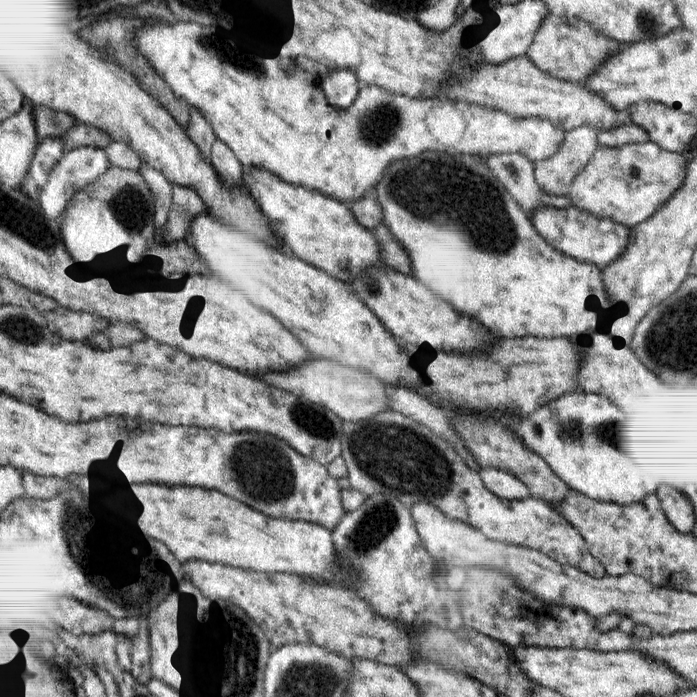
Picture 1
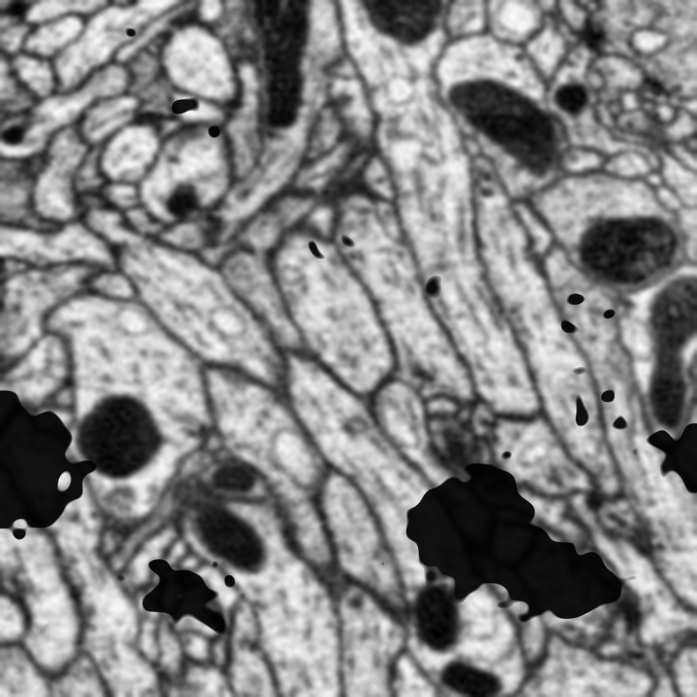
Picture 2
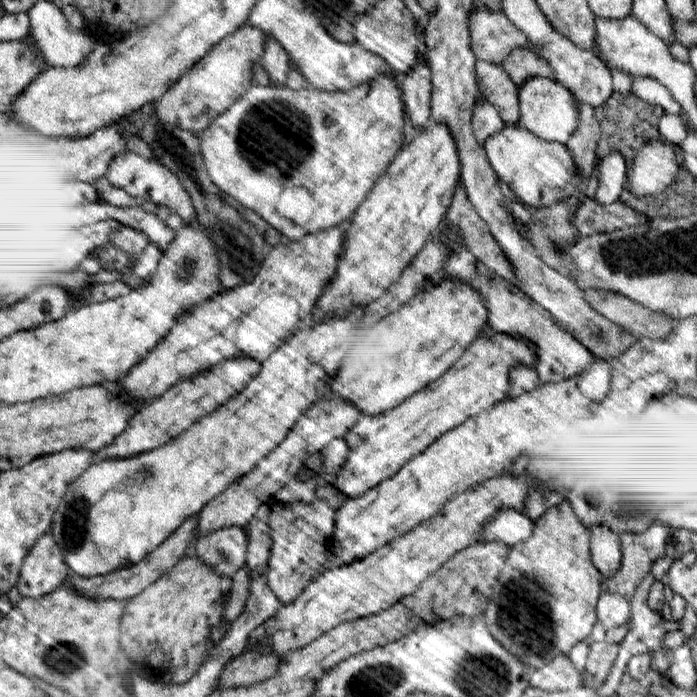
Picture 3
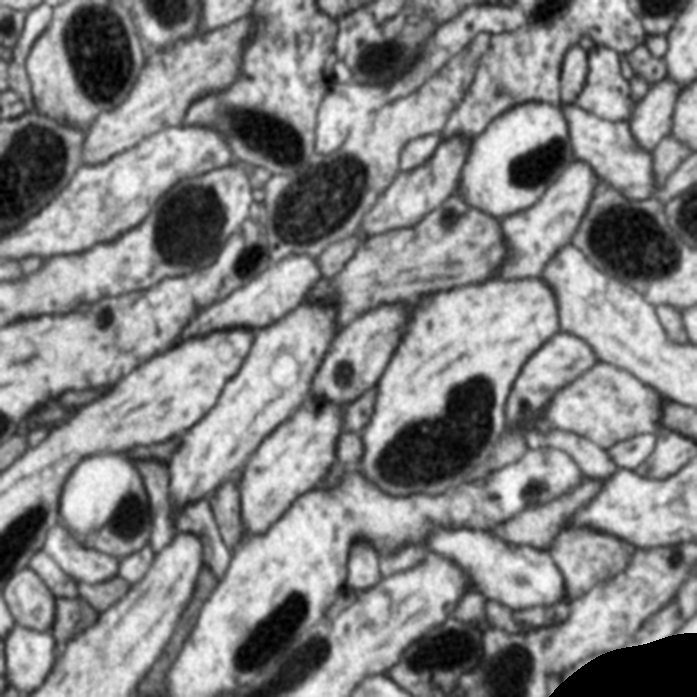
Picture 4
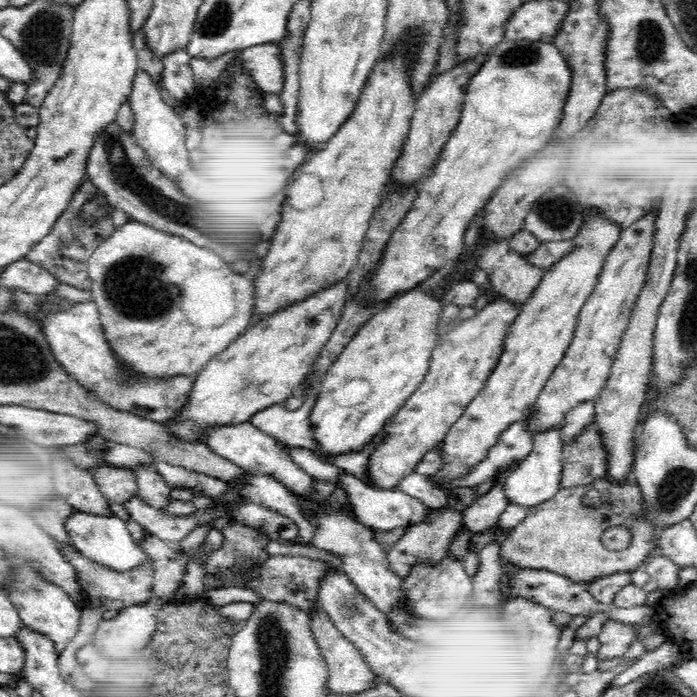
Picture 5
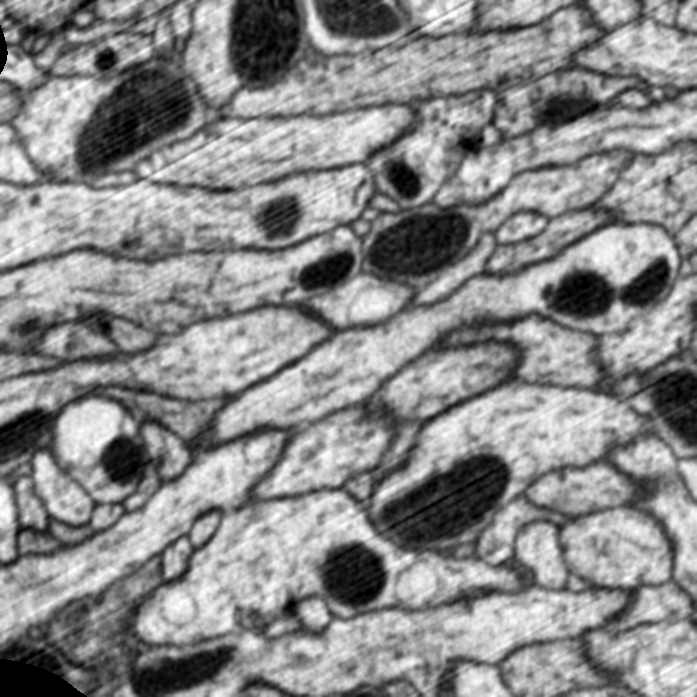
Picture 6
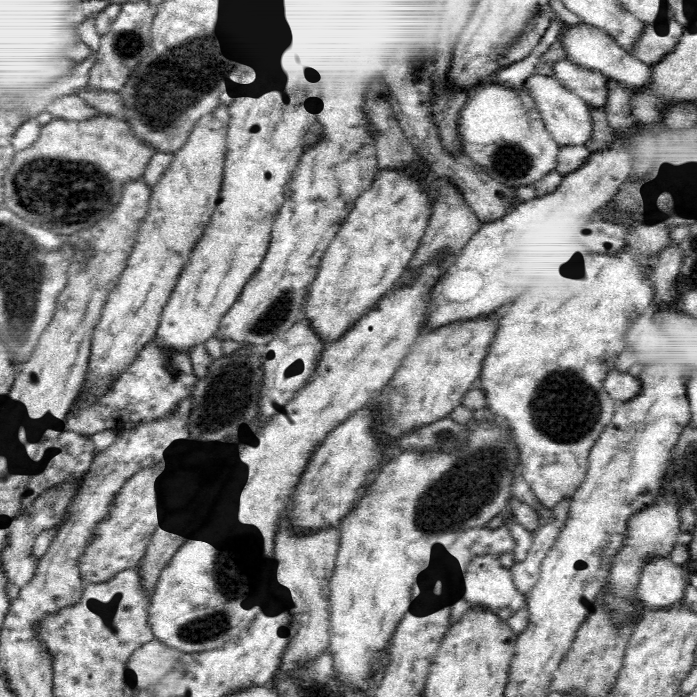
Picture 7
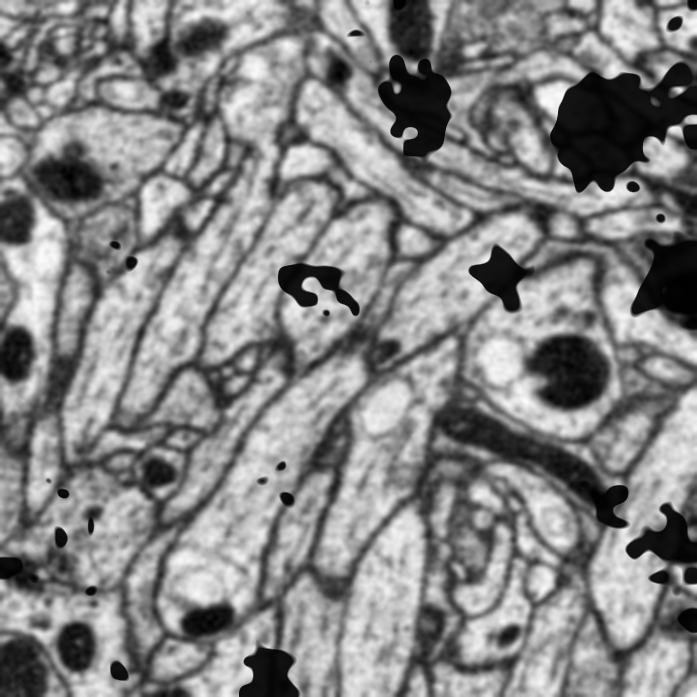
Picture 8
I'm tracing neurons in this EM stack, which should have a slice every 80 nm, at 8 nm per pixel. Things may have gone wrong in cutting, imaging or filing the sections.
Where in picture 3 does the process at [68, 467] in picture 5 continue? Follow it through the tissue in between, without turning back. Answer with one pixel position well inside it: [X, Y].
[497, 90]

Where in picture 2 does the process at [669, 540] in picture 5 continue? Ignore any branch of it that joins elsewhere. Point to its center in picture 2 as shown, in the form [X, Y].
[691, 222]

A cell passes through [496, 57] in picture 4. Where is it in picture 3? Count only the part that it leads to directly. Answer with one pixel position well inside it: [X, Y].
[60, 639]

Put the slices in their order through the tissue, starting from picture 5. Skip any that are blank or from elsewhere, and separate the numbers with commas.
5, 8, 3, 2, 7, 6, 1, 4

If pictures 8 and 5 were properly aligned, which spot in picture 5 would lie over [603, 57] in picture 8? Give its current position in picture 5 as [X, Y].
[81, 597]

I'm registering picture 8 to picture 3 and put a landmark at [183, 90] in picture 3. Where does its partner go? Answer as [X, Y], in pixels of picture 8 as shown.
[630, 458]

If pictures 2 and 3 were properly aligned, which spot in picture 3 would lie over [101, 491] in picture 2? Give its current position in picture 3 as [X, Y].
[217, 128]

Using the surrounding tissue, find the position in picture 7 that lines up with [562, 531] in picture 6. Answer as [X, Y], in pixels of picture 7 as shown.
[473, 600]

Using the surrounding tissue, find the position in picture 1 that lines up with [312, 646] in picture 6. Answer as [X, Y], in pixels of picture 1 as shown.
[347, 49]

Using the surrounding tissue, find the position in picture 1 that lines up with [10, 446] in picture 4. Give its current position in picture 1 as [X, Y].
[31, 307]

